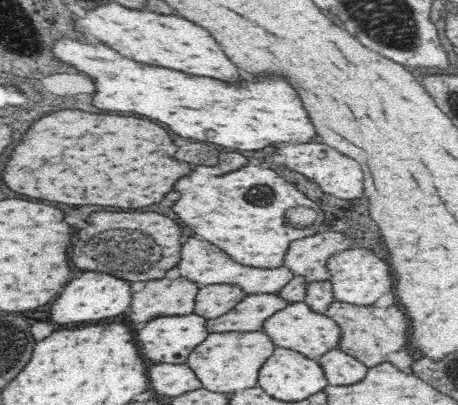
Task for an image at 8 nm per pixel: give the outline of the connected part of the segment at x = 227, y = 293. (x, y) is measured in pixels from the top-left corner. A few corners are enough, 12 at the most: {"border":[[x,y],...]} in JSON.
{"border":[[228,284],[198,292],[194,312],[208,320],[230,312],[246,292]]}

